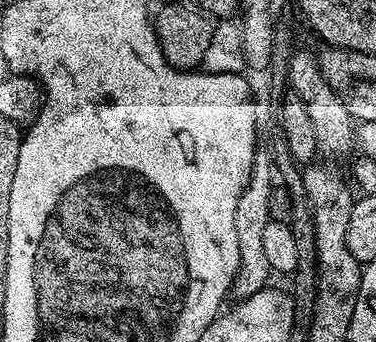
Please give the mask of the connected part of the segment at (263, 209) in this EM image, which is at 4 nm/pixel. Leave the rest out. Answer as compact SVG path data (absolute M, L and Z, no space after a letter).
M259 150L254 153L254 165L250 171L250 180L240 194L240 202L236 202L236 242L240 245L240 266L234 279L233 295L239 301L247 300L261 288L271 283L272 269L268 266L268 258L264 250L264 226L270 219L270 172L272 176L272 156L269 151Z

